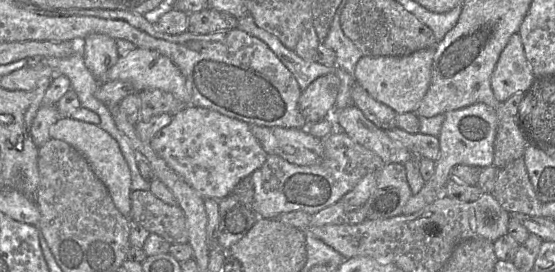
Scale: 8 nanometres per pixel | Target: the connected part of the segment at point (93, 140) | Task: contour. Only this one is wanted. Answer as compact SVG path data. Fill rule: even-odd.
M60 117L49 130L50 137L63 140L80 152L88 161L96 176L107 187L117 209L130 218L131 172L120 150L118 142L99 124L92 124L71 117Z

